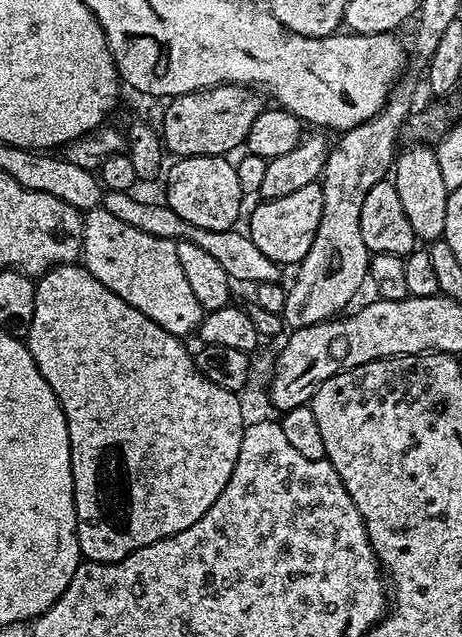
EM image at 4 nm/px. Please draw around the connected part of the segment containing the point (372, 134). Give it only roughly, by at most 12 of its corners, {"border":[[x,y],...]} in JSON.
{"border":[[416,83],[328,152],[322,216],[283,317],[343,312],[369,278],[366,193],[390,172]]}

